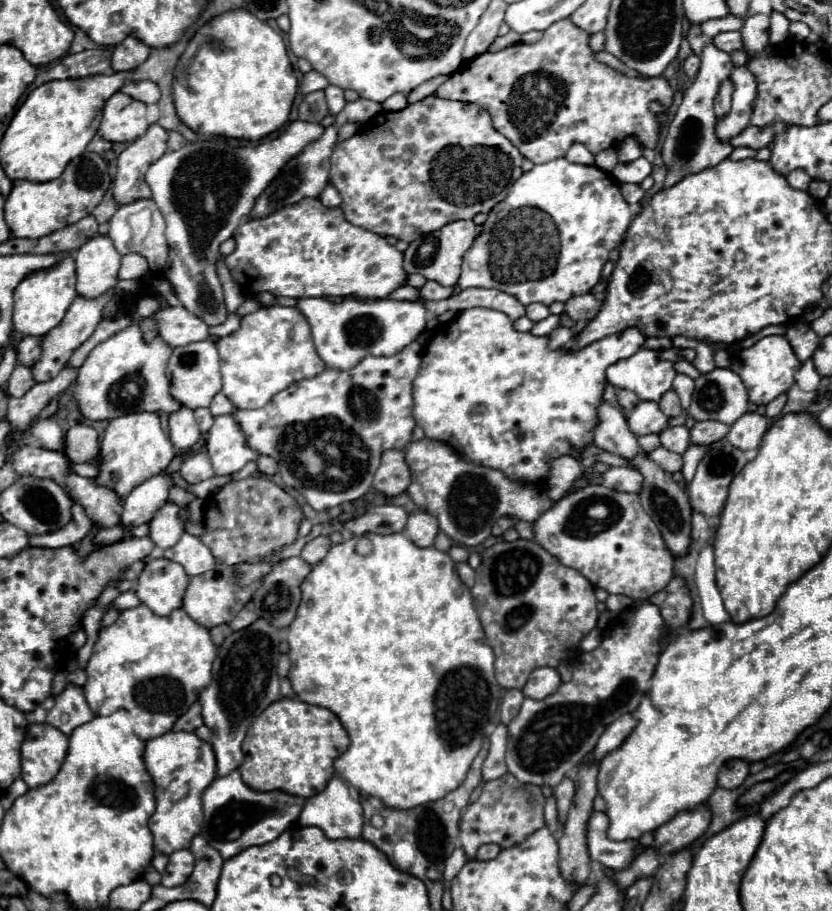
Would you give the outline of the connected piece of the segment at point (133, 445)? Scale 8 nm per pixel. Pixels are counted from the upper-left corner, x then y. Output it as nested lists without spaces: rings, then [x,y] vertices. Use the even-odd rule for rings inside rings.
[[[157,413],[123,415],[109,421],[105,429],[105,437],[101,441],[97,455],[99,475],[95,477],[95,483],[115,491],[119,497],[127,497],[137,485],[165,471],[173,457],[175,457],[175,447],[161,429]]]

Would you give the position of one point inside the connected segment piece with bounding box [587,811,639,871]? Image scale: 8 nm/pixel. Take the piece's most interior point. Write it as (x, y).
(616, 855)

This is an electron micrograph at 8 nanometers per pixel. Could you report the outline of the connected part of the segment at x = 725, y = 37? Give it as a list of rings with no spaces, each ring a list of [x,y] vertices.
[[[739,31],[721,33],[721,35],[713,37],[713,43],[715,43],[715,45],[721,49],[721,51],[727,51],[727,53],[733,53],[733,51],[745,49],[745,45],[743,45],[743,39],[741,39],[741,33],[739,33]]]

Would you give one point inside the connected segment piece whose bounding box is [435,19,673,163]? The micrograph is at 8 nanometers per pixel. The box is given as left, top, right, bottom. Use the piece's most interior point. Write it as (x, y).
(544, 97)

